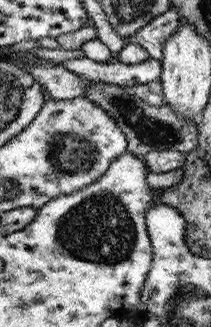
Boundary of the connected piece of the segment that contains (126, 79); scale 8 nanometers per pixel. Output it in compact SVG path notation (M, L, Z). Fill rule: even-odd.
M84 57L84 59L70 59L70 61L62 63L61 66L78 75L87 75L95 81L105 81L106 83L133 88L159 79L162 70L161 61L151 58L147 62L128 65L121 62L103 64Z

